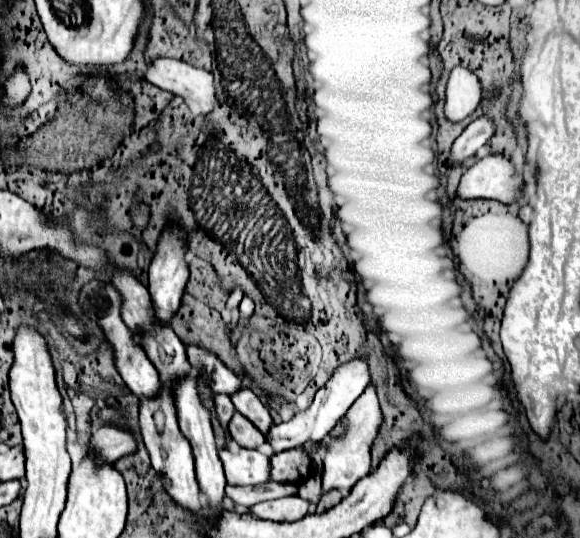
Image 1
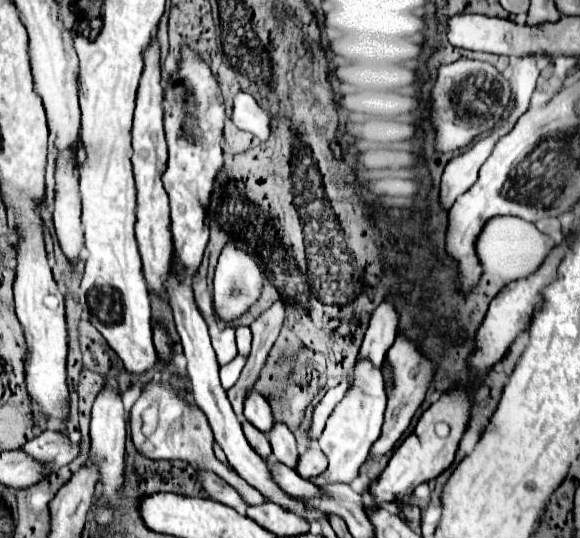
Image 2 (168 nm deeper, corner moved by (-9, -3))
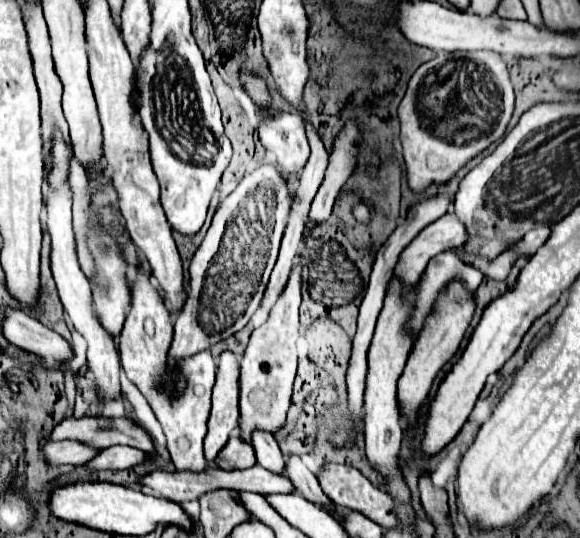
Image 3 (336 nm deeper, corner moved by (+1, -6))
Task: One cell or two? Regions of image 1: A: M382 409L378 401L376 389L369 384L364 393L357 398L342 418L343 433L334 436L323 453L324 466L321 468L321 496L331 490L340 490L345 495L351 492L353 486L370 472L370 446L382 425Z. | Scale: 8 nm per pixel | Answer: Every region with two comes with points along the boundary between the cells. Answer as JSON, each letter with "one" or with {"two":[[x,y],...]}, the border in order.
{"A":"one"}

